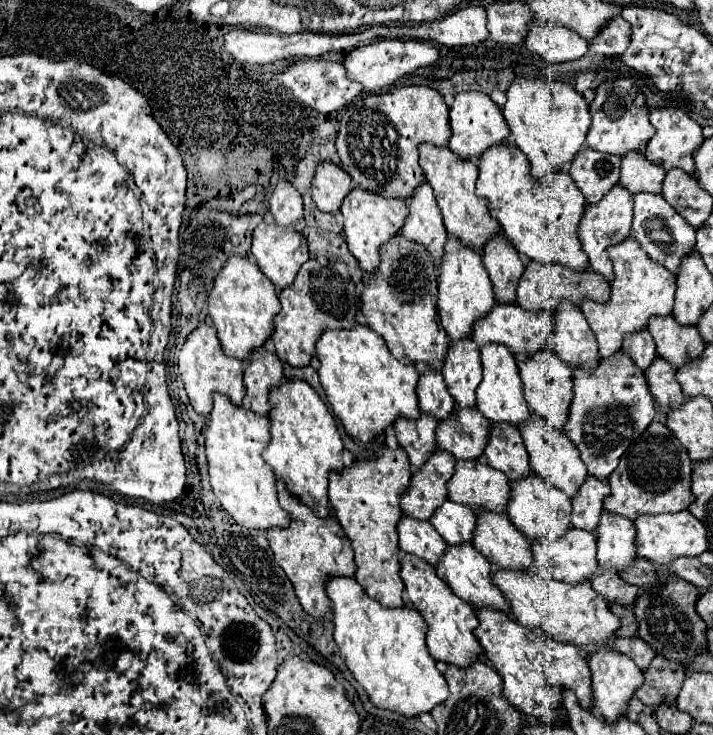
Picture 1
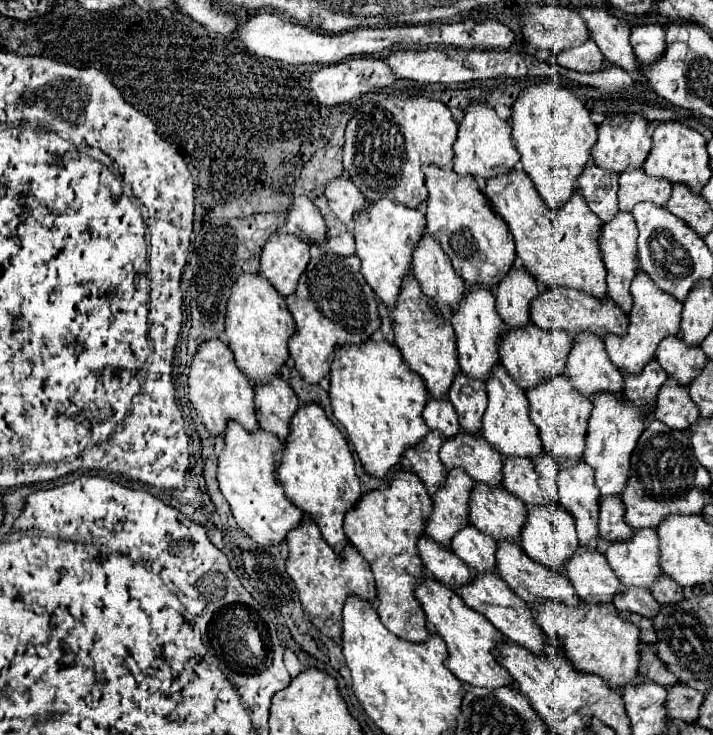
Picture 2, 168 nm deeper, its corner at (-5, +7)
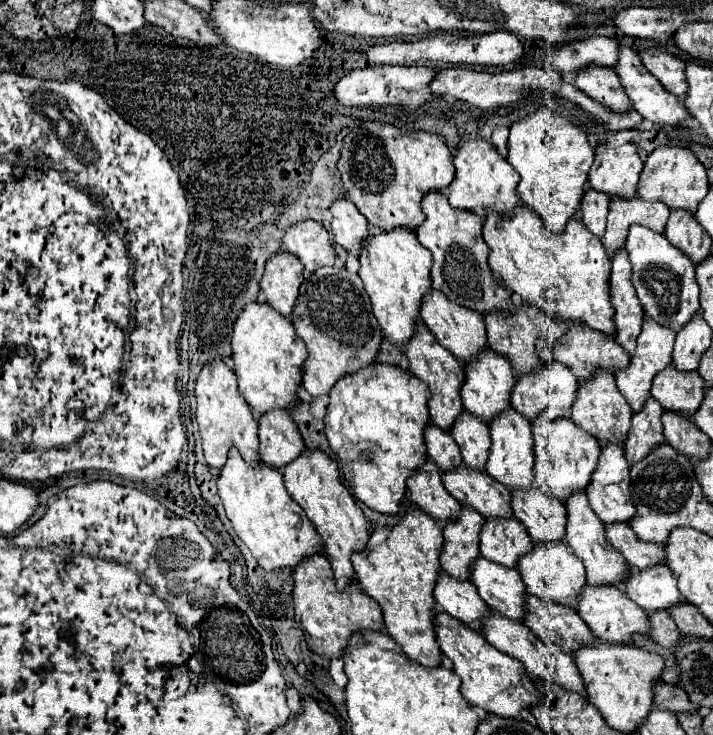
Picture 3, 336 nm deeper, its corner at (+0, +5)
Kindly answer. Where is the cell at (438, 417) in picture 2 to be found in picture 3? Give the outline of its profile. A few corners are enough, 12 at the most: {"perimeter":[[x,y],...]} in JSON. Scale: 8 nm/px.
{"perimeter":[[429,422],[427,456],[439,470],[461,464],[459,446],[447,430]]}

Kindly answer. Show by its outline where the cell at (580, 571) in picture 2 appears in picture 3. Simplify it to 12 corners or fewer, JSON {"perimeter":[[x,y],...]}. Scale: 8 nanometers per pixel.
{"perimeter":[[585,584],[577,612],[591,632],[629,644],[647,614],[617,586]]}

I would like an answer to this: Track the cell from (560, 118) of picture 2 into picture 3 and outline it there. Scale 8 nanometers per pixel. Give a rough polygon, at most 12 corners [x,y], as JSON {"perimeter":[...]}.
{"perimeter":[[539,106],[511,126],[525,206],[563,232],[595,150]]}

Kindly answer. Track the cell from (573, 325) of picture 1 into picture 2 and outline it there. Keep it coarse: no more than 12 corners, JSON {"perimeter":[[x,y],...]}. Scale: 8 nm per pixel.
{"perimeter":[[574,342],[566,374],[586,398],[624,394],[604,342]]}

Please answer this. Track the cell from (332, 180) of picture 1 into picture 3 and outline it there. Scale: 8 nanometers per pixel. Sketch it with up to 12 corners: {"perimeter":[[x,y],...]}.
{"perimeter":[[339,196],[329,210],[335,242],[359,256],[367,218]]}

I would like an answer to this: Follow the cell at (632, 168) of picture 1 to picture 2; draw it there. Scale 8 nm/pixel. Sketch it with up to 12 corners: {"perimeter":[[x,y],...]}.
{"perimeter":[[644,170],[624,172],[618,182],[618,210],[638,202],[664,206],[668,182]]}

